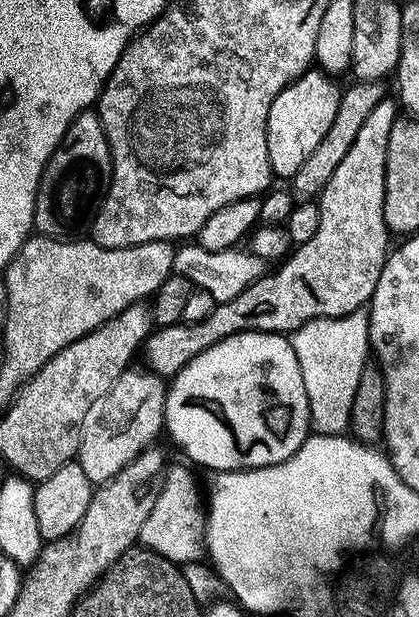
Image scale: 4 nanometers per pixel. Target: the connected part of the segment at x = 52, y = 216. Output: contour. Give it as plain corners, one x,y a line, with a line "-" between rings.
96,109
84,110
63,136
57,151
49,158
37,189
33,224
38,234
49,238
69,238
72,230
92,223
99,212
113,179
113,161
101,117

